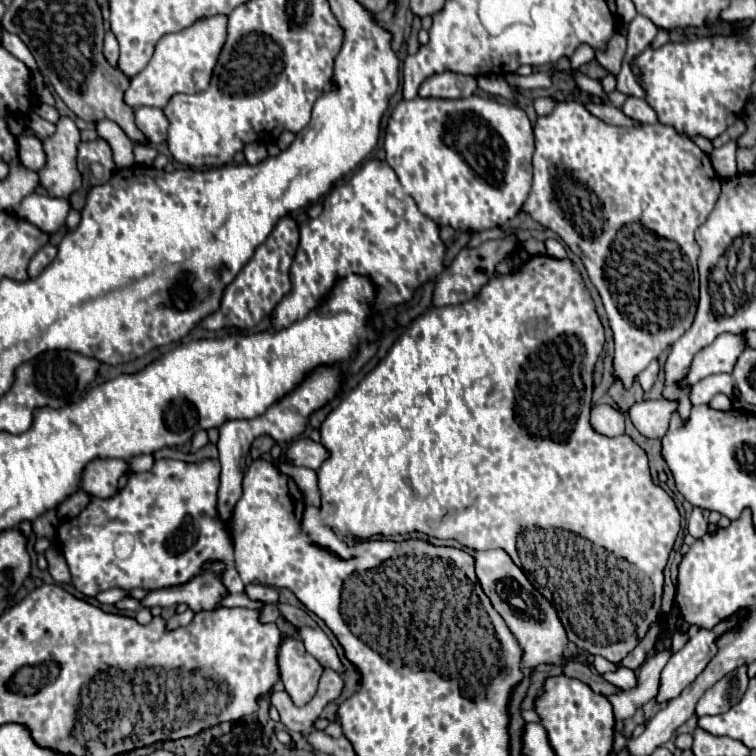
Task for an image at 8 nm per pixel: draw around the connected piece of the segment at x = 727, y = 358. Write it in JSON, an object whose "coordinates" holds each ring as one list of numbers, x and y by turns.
{"coordinates":[[734,333,718,335,714,343,710,343,708,347,700,349,694,355,684,379,678,381,678,387,686,387,686,385,690,387,708,375,732,373,732,367,742,351,744,351,742,335,734,335]]}

